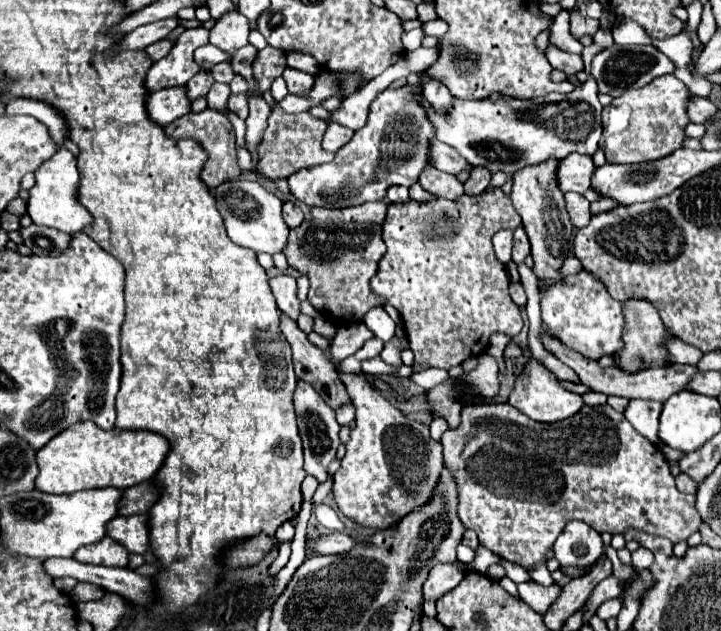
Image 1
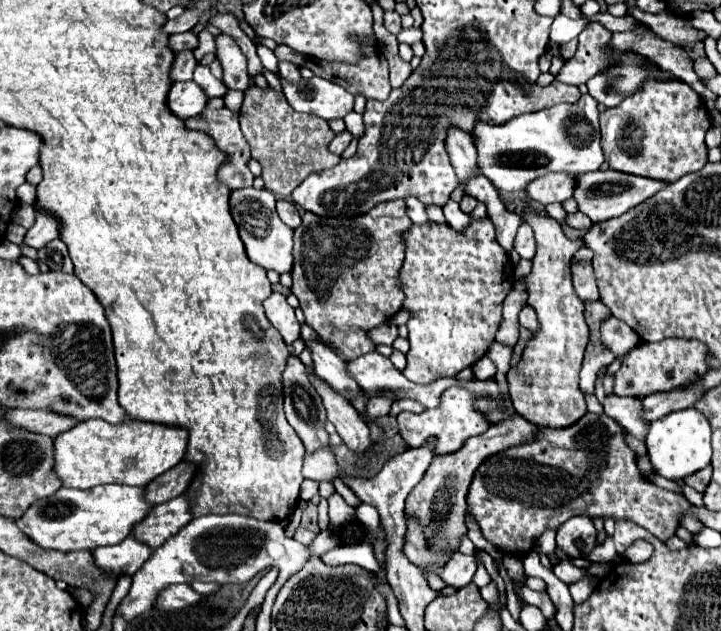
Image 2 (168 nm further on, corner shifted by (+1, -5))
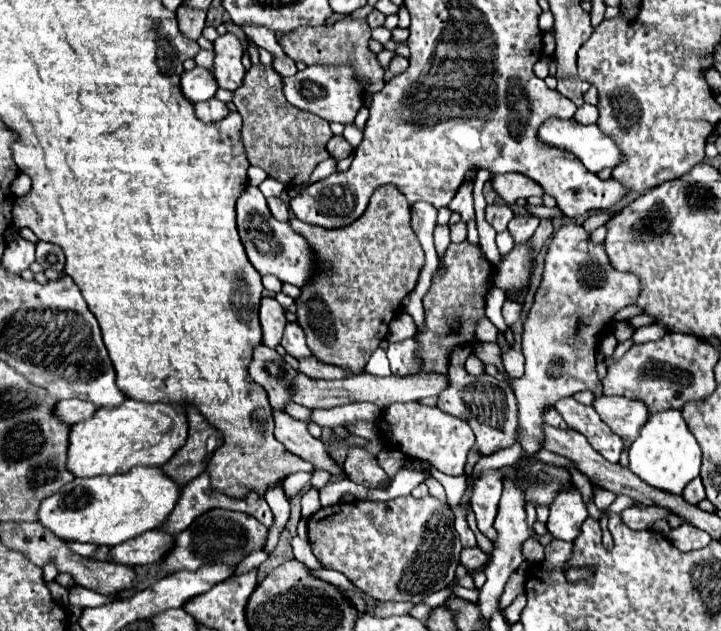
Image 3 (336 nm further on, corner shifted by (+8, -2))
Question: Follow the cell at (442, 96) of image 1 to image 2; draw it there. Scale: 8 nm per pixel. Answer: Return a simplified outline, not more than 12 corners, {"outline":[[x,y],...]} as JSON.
{"outline":[[449,129],[449,157],[459,185],[479,175],[477,149],[469,135]]}

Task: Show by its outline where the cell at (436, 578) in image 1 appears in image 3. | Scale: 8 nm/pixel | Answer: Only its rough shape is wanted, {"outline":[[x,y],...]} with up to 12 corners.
{"outline":[[476,546],[464,548],[460,564],[468,570],[490,558]]}

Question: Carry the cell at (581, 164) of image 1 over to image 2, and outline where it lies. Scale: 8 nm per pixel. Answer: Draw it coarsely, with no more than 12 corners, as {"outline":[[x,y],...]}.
{"outline":[[573,175],[533,179],[525,193],[549,205],[573,197]]}

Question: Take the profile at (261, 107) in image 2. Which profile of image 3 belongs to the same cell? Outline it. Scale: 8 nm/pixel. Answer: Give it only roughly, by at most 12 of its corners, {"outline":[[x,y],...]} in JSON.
{"outline":[[272,66],[232,102],[248,162],[284,186],[330,156],[328,122],[286,104]]}

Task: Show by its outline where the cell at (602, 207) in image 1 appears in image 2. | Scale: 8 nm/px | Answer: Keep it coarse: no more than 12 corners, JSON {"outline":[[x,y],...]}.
{"outline":[[581,211],[567,215],[565,225],[589,229],[591,219]]}

